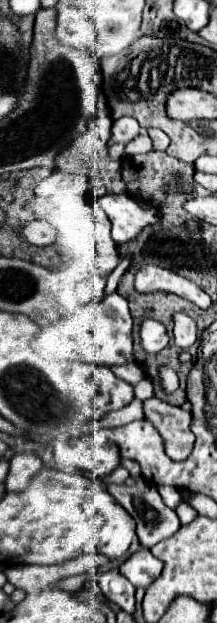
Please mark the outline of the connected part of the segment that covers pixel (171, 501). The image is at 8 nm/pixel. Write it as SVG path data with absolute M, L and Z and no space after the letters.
M162 485L157 486L157 490L164 503L171 509L176 509L176 507L182 502L180 491L175 487Z

